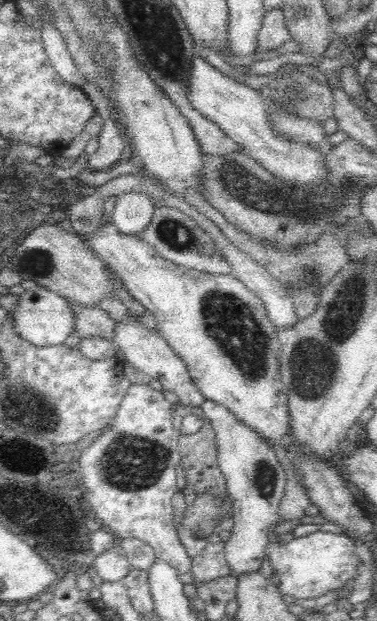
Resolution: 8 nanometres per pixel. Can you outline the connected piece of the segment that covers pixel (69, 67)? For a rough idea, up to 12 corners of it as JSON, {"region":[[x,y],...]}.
{"region":[[43,21],[40,33],[50,64],[66,83],[82,88],[85,77],[62,33]]}

